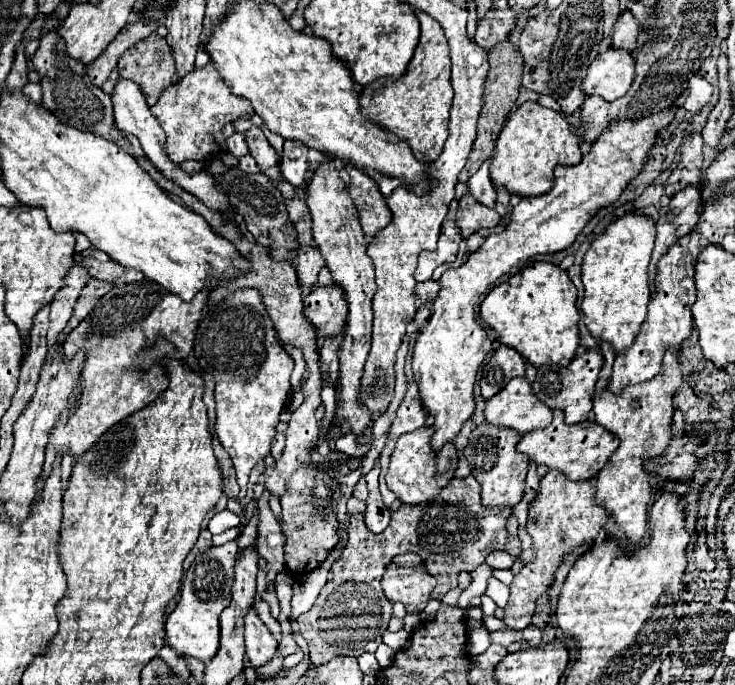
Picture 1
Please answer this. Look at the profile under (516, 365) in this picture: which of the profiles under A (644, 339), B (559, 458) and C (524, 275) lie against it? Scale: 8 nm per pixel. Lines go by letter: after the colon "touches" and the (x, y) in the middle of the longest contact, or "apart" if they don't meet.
A: apart
B: apart
C: touches (515, 350)

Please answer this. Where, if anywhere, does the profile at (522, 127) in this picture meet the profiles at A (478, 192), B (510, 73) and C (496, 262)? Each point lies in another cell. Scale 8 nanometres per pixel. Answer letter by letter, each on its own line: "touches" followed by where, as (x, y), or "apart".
A: touches (490, 177)
B: touches (500, 129)
C: touches (553, 175)

